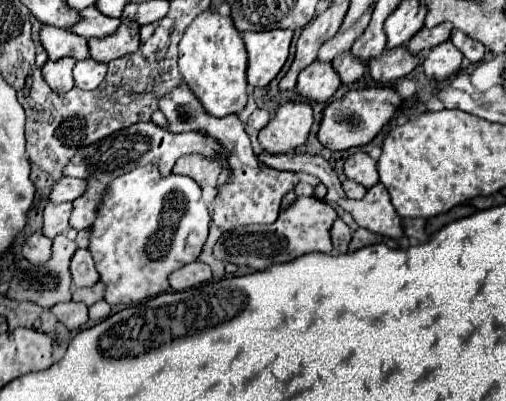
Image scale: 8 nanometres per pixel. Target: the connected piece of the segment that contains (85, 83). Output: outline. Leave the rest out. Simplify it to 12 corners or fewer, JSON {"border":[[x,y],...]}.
{"border":[[93,58],[73,68],[75,86],[95,90],[105,80],[107,64]]}

